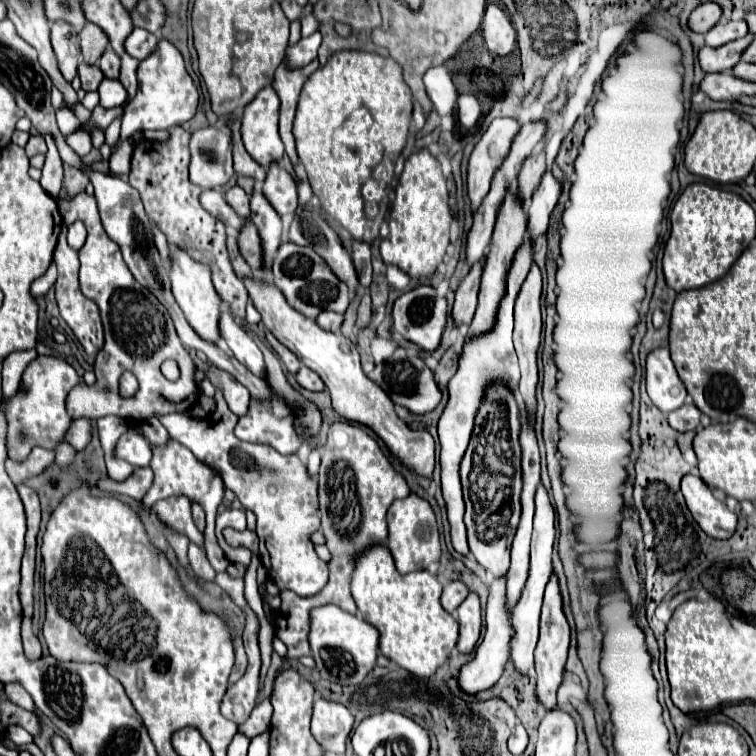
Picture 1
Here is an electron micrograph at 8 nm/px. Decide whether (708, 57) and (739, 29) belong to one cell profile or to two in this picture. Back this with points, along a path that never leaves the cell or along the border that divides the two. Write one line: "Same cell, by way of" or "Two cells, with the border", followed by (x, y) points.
Two cells, with the border (706, 45), (711, 46), (712, 48), (719, 48), (724, 44), (733, 42), (734, 40), (745, 38), (749, 33)

